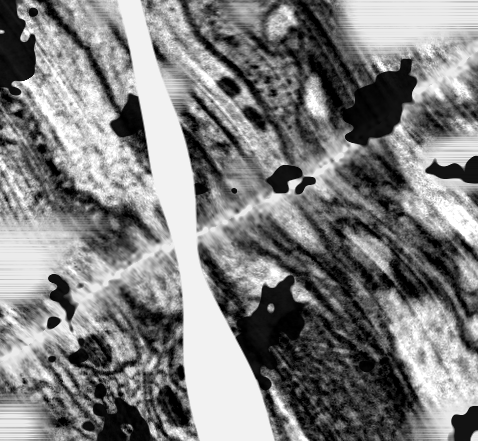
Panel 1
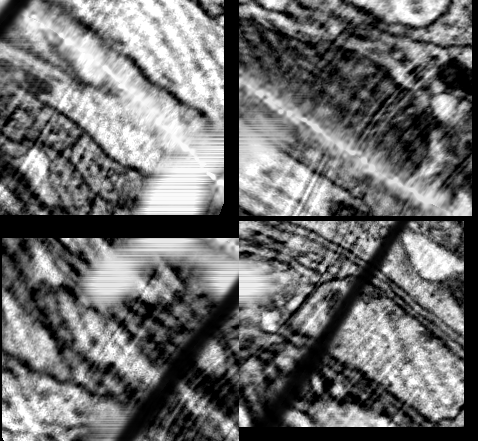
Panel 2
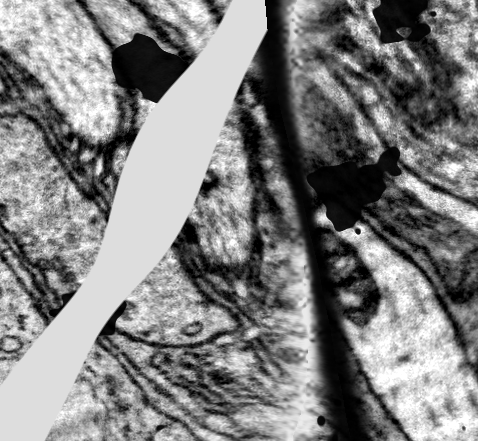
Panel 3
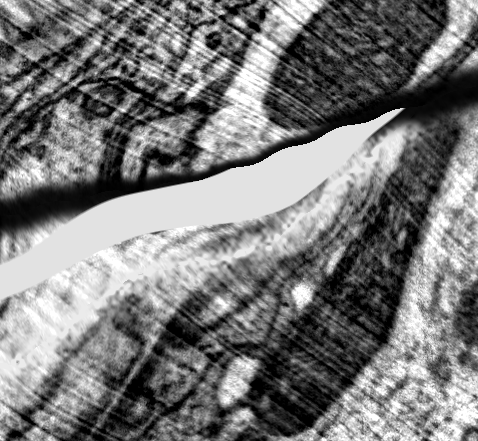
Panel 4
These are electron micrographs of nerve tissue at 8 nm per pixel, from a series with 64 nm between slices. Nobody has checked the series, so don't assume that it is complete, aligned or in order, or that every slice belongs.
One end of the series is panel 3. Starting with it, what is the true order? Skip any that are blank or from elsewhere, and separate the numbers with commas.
3, 2, 1, 4

